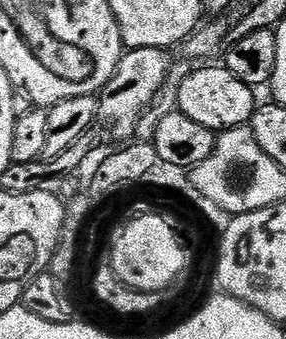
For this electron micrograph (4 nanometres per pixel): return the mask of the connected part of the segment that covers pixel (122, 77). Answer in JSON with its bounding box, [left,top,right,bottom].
[99,47,171,141]

